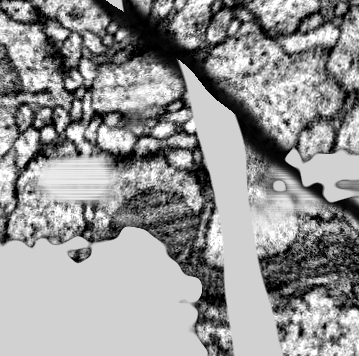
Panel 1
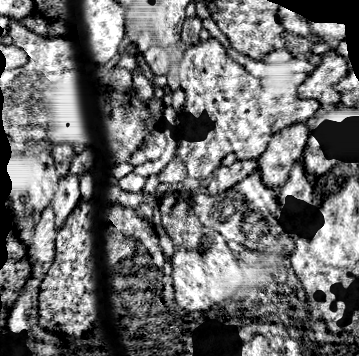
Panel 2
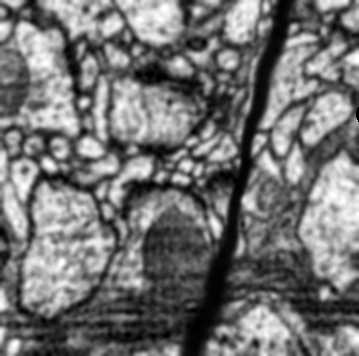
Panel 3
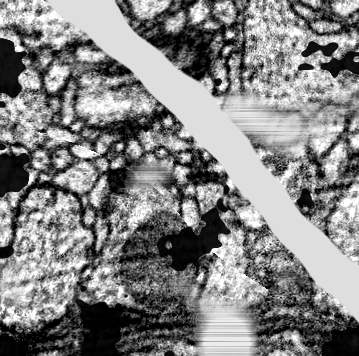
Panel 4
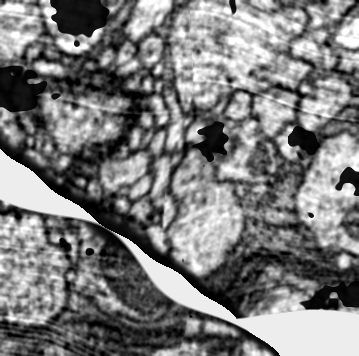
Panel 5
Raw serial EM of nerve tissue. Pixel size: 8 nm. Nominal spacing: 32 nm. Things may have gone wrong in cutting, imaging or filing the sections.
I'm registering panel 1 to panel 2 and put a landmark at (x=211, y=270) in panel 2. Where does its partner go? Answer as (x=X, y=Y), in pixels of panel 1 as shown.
(x=273, y=219)

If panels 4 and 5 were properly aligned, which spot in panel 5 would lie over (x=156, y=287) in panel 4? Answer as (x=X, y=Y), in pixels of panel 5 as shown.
(x=141, y=286)

